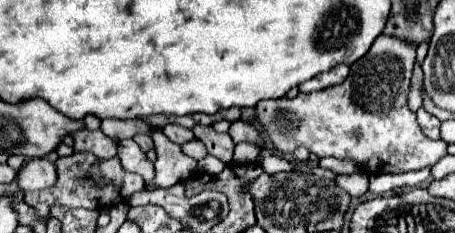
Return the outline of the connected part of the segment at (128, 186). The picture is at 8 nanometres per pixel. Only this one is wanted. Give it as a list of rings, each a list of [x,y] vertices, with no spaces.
[[[74,152],[72,156],[68,158],[58,158],[56,160],[56,170],[58,170],[58,182],[48,188],[48,190],[25,192],[23,200],[30,206],[36,208],[46,208],[50,215],[50,208],[54,204],[60,204],[60,206],[68,206],[68,208],[100,208],[100,206],[114,206],[118,202],[124,202],[128,204],[130,196],[134,192],[140,192],[144,190],[144,180],[136,174],[130,174],[122,168],[120,164],[120,158],[114,156],[110,160],[102,160],[100,162],[100,172],[104,174],[104,178],[110,182],[106,186],[94,186],[92,180],[86,178],[86,172],[90,170],[90,166],[96,162],[96,156],[92,156],[90,152]]]

